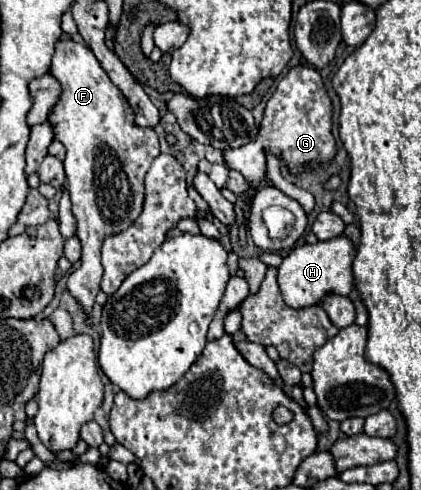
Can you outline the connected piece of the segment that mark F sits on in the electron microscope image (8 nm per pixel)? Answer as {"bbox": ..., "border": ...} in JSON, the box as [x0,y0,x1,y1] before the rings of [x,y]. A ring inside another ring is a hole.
{"bbox":[48,37,160,313],"border":[[[72,37],[58,39],[56,53],[50,65],[50,75],[58,79],[62,93],[58,103],[50,109],[48,121],[54,127],[54,137],[62,141],[62,145],[66,147],[64,169],[68,177],[72,213],[76,217],[76,237],[80,239],[82,245],[82,259],[80,259],[82,265],[68,277],[68,291],[80,301],[86,313],[90,313],[102,281],[102,263],[100,263],[102,243],[106,237],[126,231],[126,227],[130,227],[130,223],[134,223],[134,219],[138,219],[138,215],[142,213],[144,177],[152,161],[160,155],[160,143],[152,127],[138,127],[134,123],[134,111],[128,99],[122,95],[122,91],[118,91],[118,87],[114,87],[106,71],[98,63],[96,55],[84,43],[78,43]]]}

